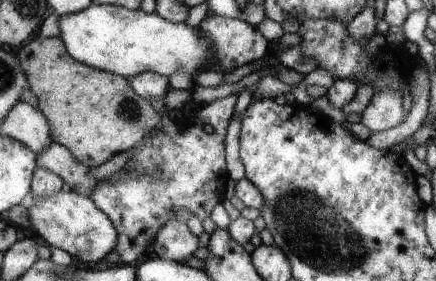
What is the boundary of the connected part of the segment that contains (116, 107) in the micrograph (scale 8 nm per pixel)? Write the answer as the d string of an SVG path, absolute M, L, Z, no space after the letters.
M38 35L19 48L16 58L38 99L38 110L52 126L52 143L67 147L89 169L135 147L162 122L162 114L137 95L127 79L77 62L59 37Z

